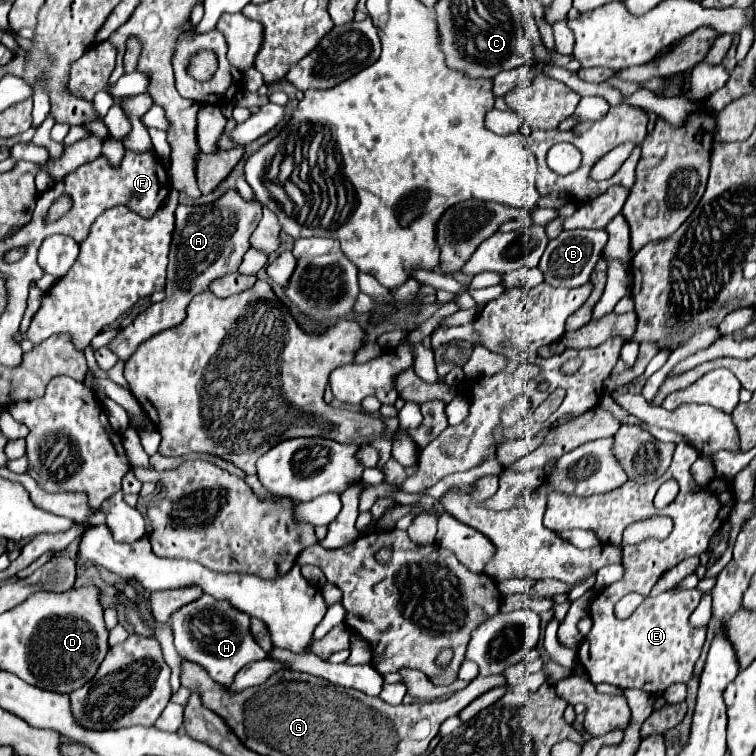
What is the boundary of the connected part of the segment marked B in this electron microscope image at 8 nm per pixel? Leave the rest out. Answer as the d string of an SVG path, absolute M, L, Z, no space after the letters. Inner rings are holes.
M570 230L570 232L562 232L556 240L548 242L548 248L546 248L544 256L540 258L538 268L542 270L544 280L550 286L566 286L566 288L582 286L590 280L592 268L600 260L600 252L602 252L606 242L608 242L606 230Z

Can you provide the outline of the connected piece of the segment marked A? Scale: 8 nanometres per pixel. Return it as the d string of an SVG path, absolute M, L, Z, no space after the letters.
M230 188L212 204L202 206L178 206L176 208L176 228L172 236L170 248L170 264L168 264L168 280L166 280L166 298L158 304L148 306L140 312L130 326L118 332L116 338L108 342L108 348L120 358L128 360L132 352L148 340L150 336L168 330L172 326L180 326L186 316L186 306L192 296L208 290L212 280L218 280L226 274L238 270L242 256L250 248L250 234L258 226L262 216L262 206L252 200L244 200L238 190Z

